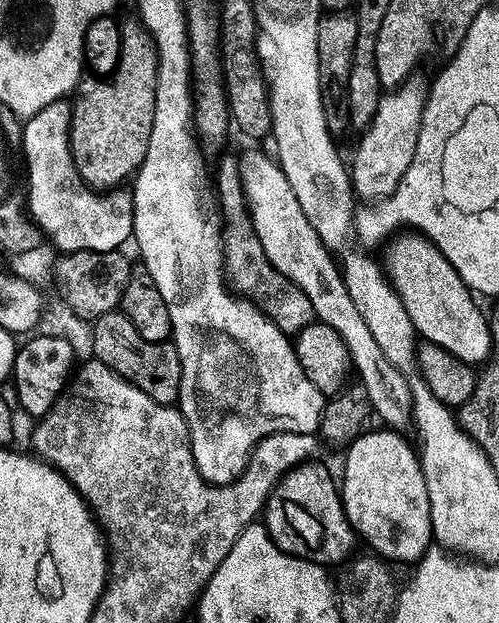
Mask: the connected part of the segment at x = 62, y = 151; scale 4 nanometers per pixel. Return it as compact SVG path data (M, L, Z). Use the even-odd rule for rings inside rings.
M59 99L43 106L43 110L39 110L24 121L21 152L25 155L25 188L29 191L27 212L32 223L58 248L56 250L58 253L83 250L116 252L124 249L125 243L130 243L133 234L133 194L129 190L109 190L102 194L82 185L77 167L73 165L73 152L69 149L69 123L72 117L72 107L64 99Z

